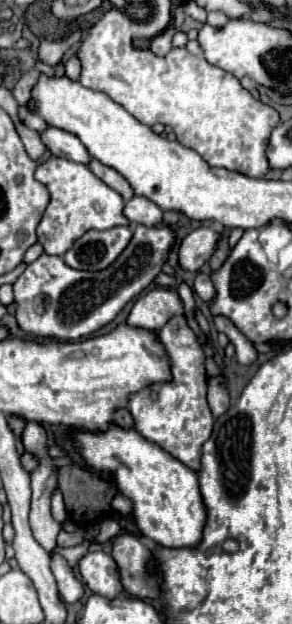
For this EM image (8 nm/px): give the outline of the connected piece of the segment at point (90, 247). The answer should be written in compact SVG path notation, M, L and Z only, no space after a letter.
M115 226L103 232L89 230L65 254L65 262L77 270L103 270L125 250L131 236L129 226Z

